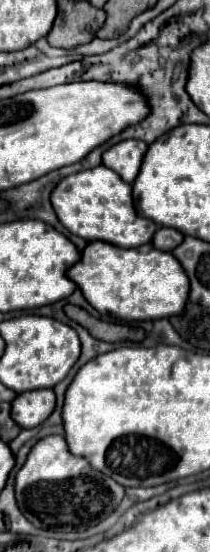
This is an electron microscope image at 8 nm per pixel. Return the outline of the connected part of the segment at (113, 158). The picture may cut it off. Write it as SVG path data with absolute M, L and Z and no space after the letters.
M123 140L115 146L111 146L105 154L103 154L103 164L111 170L115 170L123 182L131 184L137 174L139 174L139 166L141 160L147 152L147 144L141 140Z

